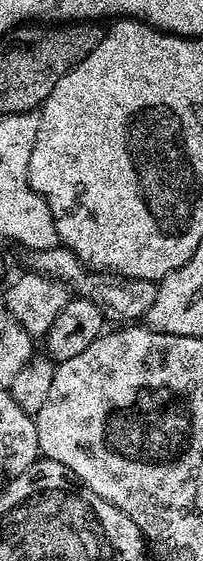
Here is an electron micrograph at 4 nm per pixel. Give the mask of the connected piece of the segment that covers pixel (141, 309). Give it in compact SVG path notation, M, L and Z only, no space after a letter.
M61 245L43 251L31 251L28 258L29 270L38 275L47 275L56 281L60 281L77 298L87 299L100 309L103 320L112 322L114 325L134 325L145 320L148 309L152 309L152 301L156 301L158 283L152 279L141 279L140 277L128 277L123 279L121 275L116 275L112 271L93 271L91 267L86 267L72 253L72 249Z

